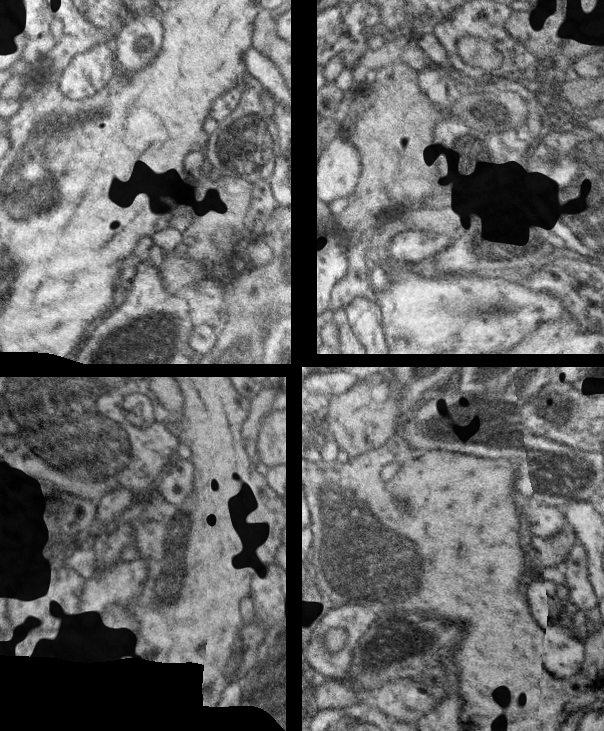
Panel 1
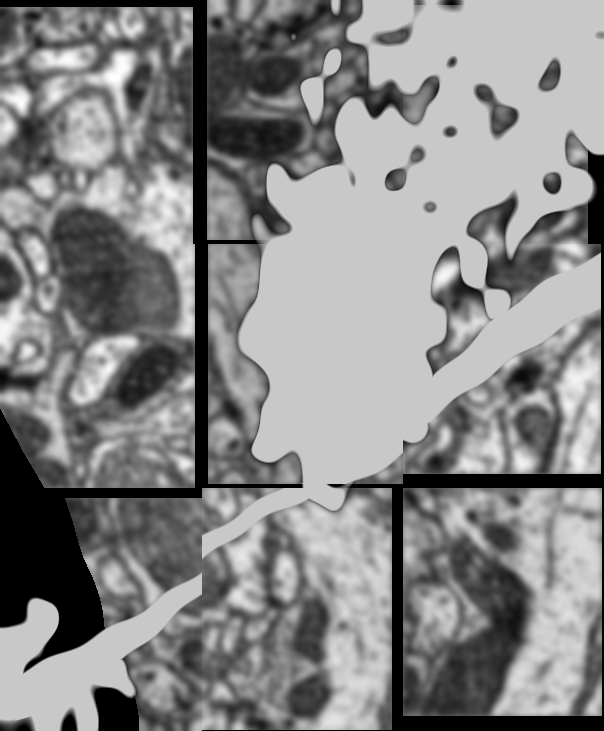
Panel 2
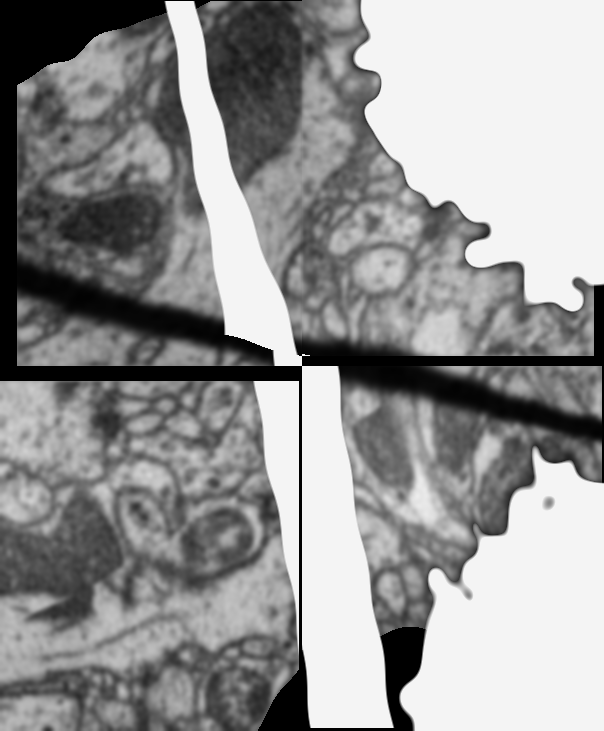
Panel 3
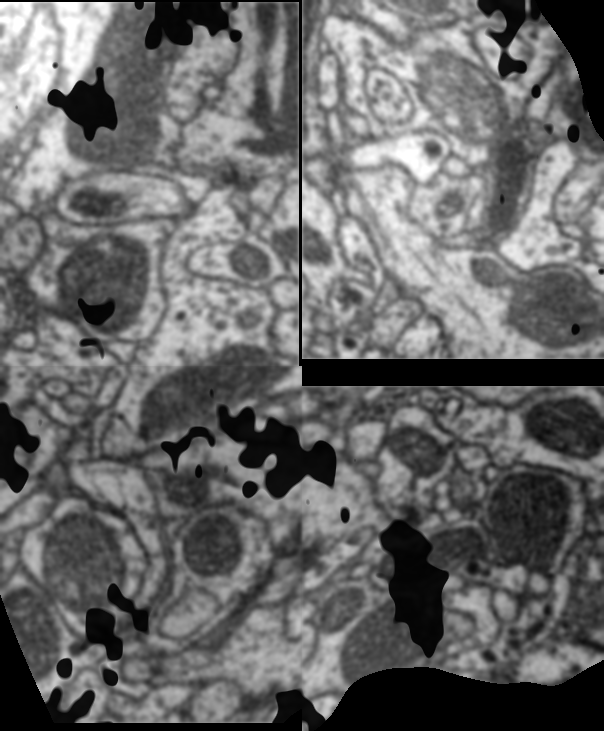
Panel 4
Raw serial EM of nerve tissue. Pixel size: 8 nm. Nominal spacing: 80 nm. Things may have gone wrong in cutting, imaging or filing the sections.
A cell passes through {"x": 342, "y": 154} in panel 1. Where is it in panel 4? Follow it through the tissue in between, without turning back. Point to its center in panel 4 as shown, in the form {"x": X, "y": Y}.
{"x": 367, "y": 435}

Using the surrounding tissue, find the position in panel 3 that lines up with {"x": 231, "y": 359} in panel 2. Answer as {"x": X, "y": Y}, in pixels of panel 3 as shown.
{"x": 174, "y": 284}

